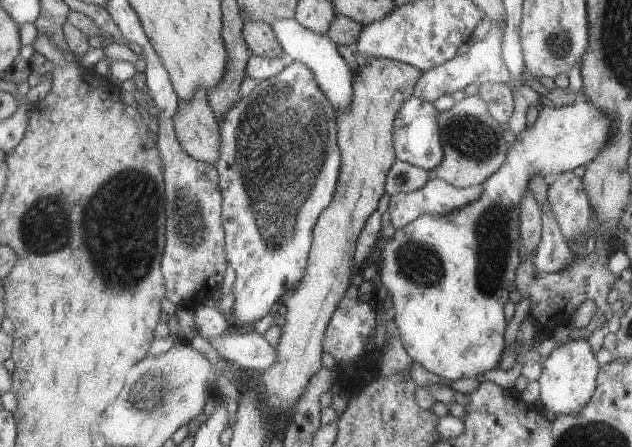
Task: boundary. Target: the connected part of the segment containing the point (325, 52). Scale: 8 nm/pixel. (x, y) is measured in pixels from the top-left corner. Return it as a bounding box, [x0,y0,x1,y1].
[270,19,353,110]

